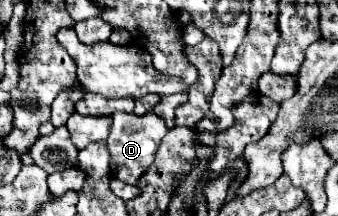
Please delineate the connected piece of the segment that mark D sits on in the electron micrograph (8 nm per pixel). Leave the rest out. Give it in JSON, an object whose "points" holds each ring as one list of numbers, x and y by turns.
{"points":[[128,112,112,114,112,126,108,136,112,176,116,176,126,184,136,184,140,174,144,174,144,170,148,170,148,166,154,162,154,154,166,132,168,132,166,122,158,118,154,112,146,112,144,116,128,114]]}

